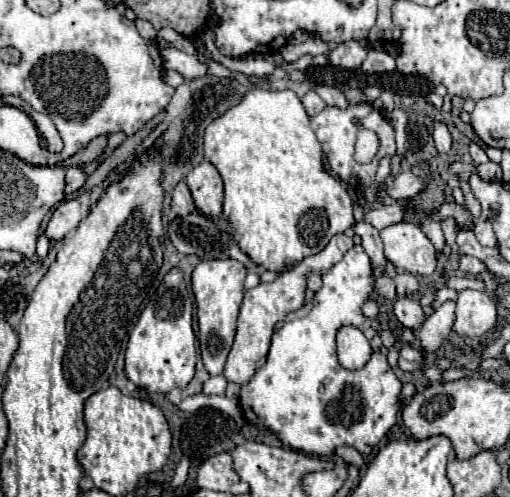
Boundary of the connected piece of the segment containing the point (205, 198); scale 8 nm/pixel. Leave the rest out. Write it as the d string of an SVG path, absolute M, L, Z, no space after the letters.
M203 160L199 166L195 166L189 176L185 178L187 186L193 194L195 206L205 214L205 216L219 216L221 206L223 206L223 180L217 172L217 168Z

